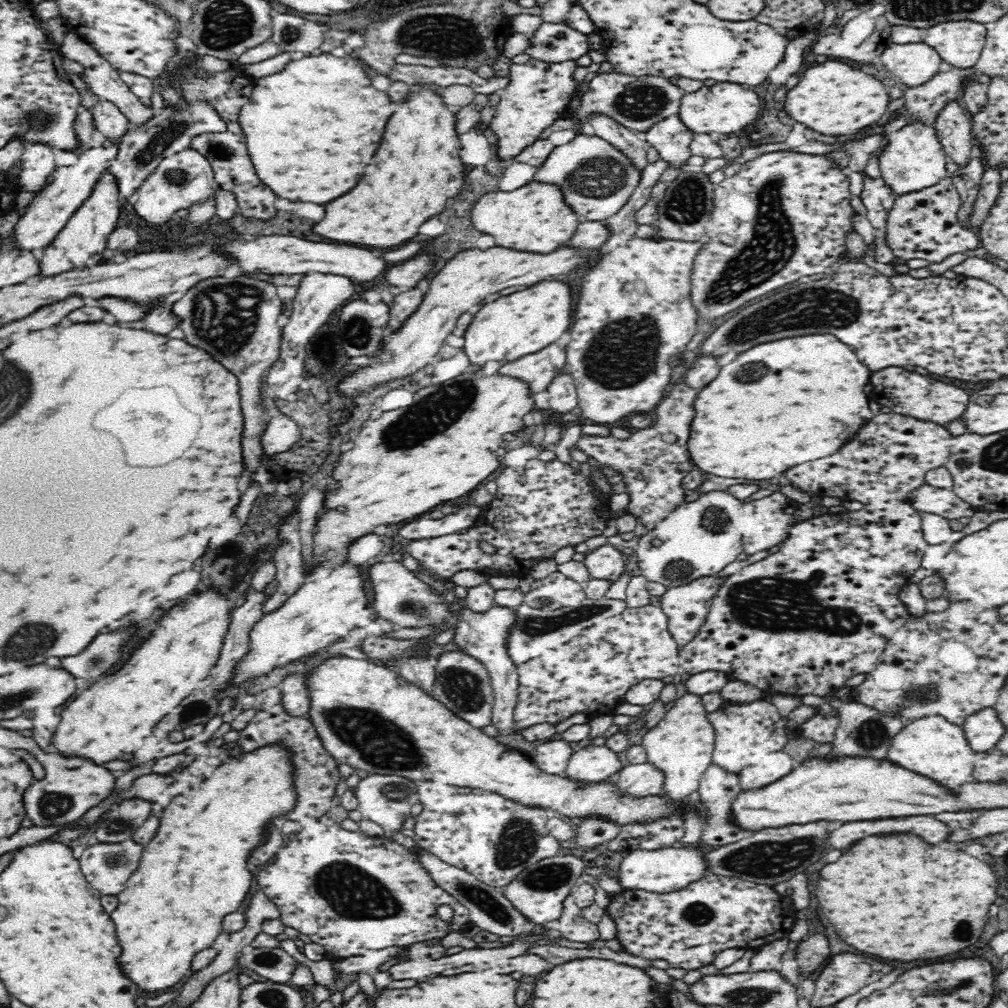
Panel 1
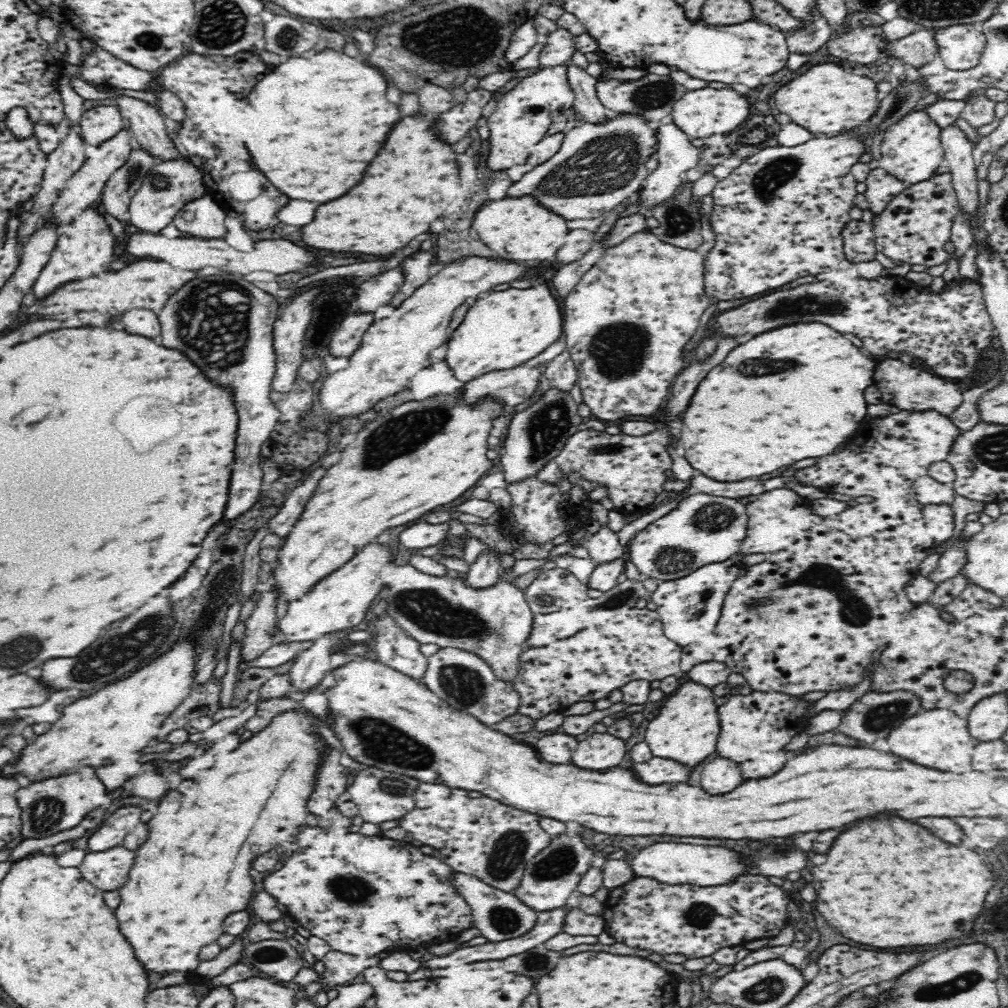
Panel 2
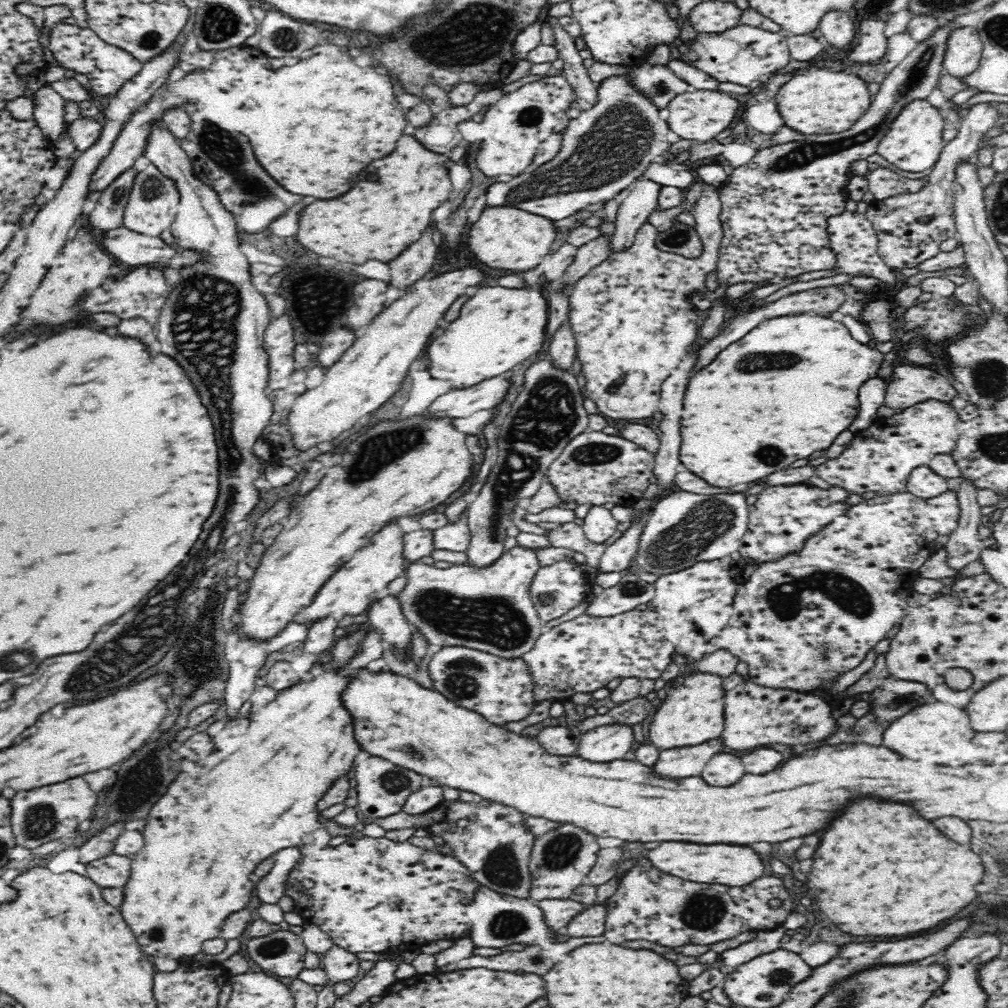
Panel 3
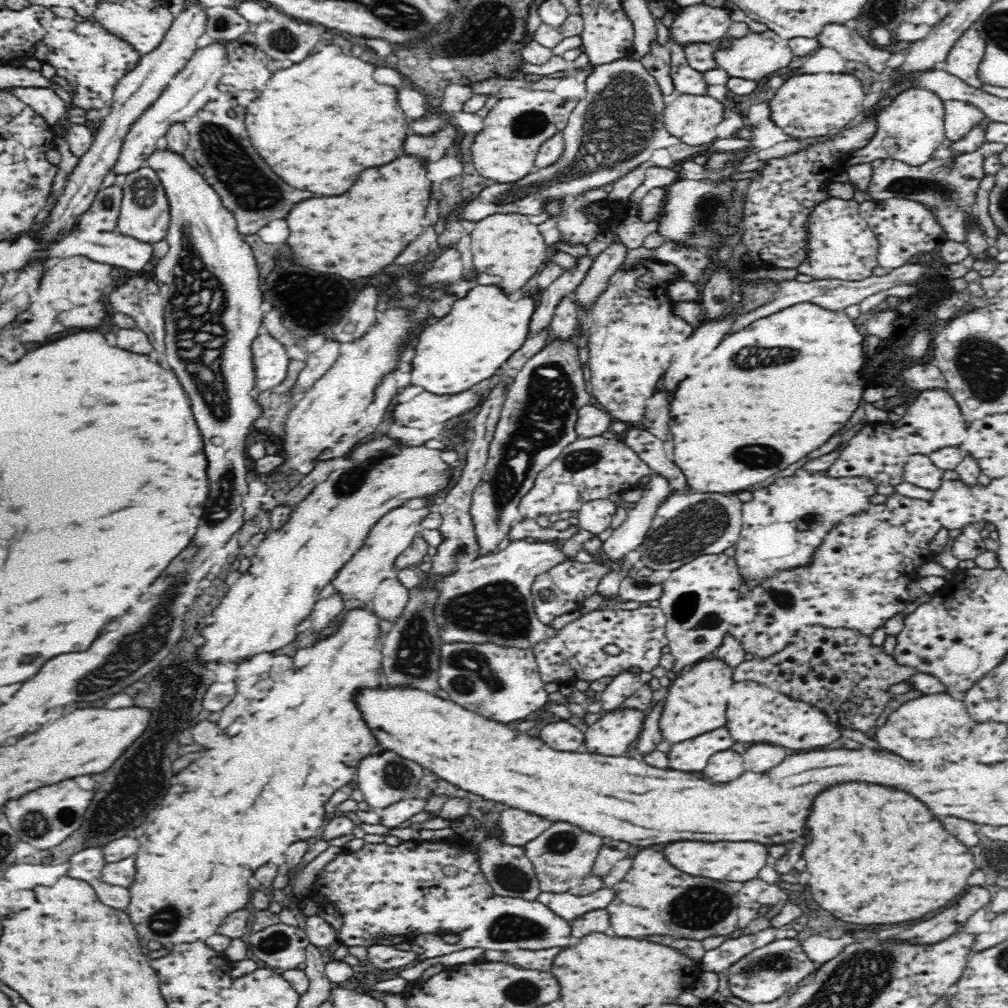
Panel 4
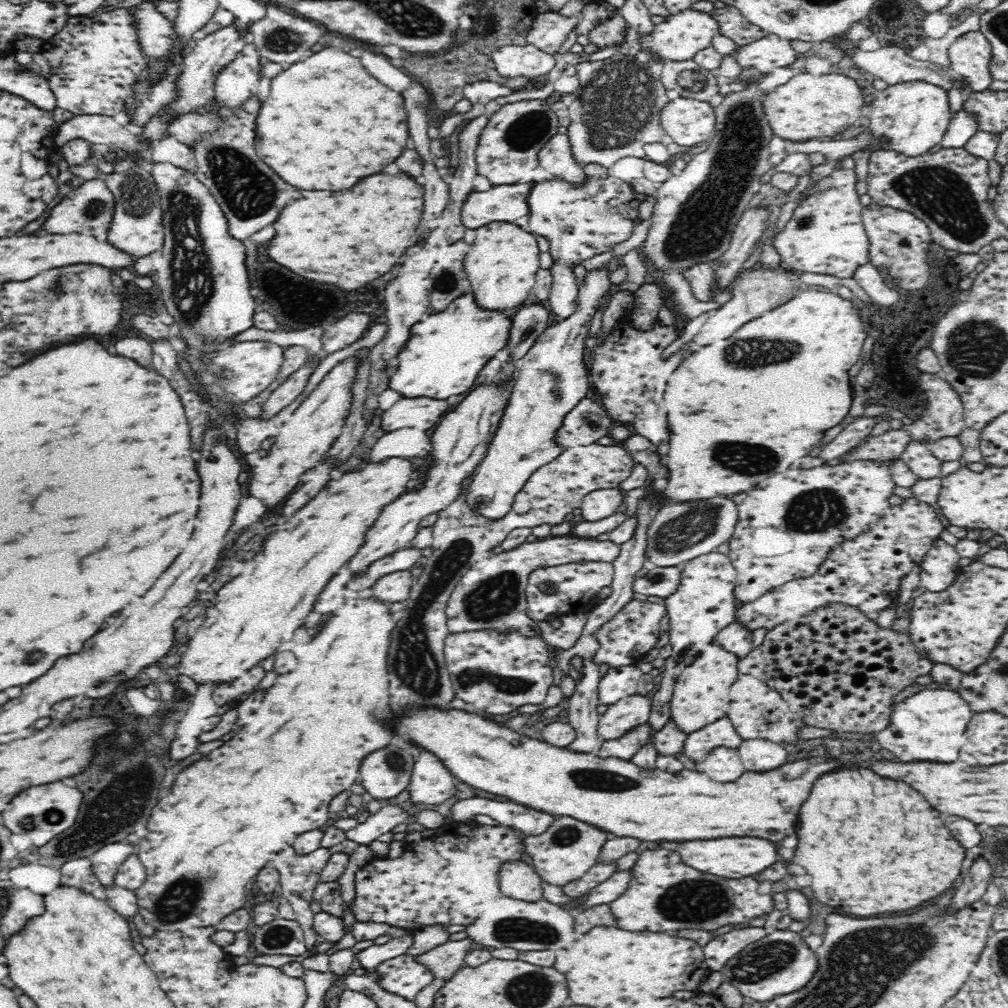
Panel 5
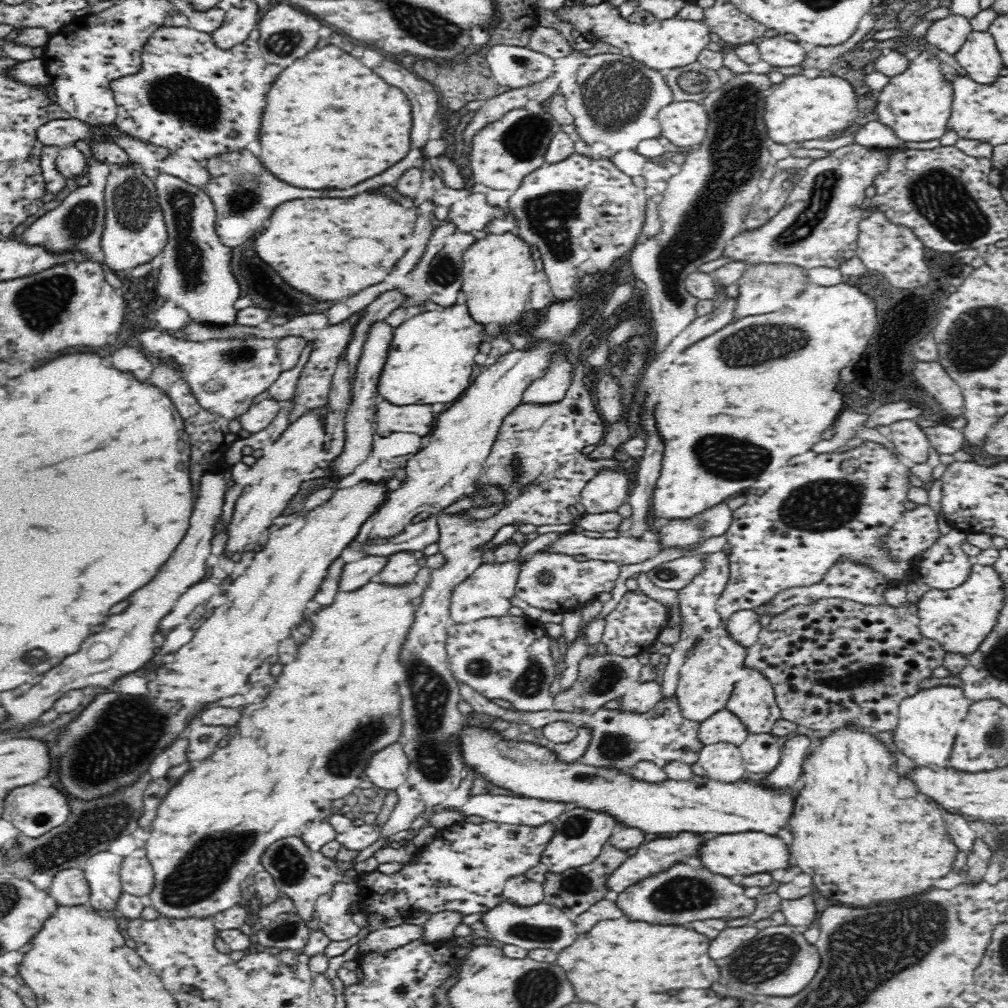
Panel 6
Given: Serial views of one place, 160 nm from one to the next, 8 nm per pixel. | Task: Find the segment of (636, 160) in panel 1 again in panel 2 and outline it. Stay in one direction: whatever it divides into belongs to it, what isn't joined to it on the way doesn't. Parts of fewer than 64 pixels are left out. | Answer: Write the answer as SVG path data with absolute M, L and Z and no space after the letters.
M571 58L564 62L566 76L575 100L573 109L582 114L584 121L590 123L604 123L613 113L600 103L596 91L597 78L592 77L586 69L572 63Z

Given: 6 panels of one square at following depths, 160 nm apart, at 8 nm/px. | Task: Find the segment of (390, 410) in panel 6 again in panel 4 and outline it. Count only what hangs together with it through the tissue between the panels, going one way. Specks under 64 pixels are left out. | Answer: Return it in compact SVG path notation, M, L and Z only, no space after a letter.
M462 391L460 394L437 395L421 392L409 402L398 403L392 411L394 422L410 428L428 428L438 422L444 423L478 406L480 394Z

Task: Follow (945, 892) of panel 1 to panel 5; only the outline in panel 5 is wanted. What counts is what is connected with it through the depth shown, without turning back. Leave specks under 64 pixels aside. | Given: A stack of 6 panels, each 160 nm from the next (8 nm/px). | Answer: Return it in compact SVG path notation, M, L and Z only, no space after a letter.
M860 766L834 768L834 770L836 772L830 772L830 774L824 774L822 778L818 778L822 782L814 784L808 800L800 808L800 818L798 818L798 824L796 824L796 834L798 834L798 842L800 844L798 844L796 852L794 852L794 864L802 866L812 876L812 888L810 890L815 898L831 906L838 914L846 914L846 916L874 916L874 914L882 914L882 912L898 912L898 910L916 908L920 904L940 896L944 890L948 890L952 880L960 874L960 866L962 866L962 860L964 860L964 848L952 838L950 830L946 830L938 810L934 810L926 802L926 798L922 798L922 794L912 790L912 786L906 784L906 782L882 778L878 774L872 774L872 770L860 768Z

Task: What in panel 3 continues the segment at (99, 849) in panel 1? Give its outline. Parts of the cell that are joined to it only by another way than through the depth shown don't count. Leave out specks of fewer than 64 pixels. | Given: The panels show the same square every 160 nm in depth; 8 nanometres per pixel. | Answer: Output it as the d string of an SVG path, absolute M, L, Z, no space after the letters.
M110 854L89 862L85 867L87 876L101 887L123 887L131 875L133 860L126 855Z

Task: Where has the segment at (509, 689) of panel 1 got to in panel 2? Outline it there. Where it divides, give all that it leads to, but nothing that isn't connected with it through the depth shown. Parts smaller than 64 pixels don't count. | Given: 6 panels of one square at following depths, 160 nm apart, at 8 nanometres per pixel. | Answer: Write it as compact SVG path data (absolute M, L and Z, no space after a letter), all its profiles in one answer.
M522 558L514 560L497 584L486 589L474 589L463 575L452 578L428 575L410 563L395 566L387 586L387 612L398 626L420 644L434 644L442 648L458 648L477 654L487 662L502 680L513 680L520 668L521 654L526 651L532 636L534 613L526 601L526 590L516 586L515 579L528 574L547 562L546 559Z

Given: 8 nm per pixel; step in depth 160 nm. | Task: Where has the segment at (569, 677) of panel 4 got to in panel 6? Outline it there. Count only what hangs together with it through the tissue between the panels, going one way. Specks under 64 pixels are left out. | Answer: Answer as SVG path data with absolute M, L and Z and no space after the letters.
M627 592L620 603L606 619L601 641L608 647L607 652L618 656L634 656L646 652L658 639L661 630L667 626L670 608L654 601L640 592Z

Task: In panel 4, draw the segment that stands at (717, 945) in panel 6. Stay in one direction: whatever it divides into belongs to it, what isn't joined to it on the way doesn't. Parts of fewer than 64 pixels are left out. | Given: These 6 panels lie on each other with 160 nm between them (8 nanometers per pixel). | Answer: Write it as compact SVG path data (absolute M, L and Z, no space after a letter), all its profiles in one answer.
M768 927L751 934L740 935L725 939L718 948L705 950L704 956L699 959L701 969L706 972L722 972L742 956L750 954L752 950L766 946L776 938L776 928Z

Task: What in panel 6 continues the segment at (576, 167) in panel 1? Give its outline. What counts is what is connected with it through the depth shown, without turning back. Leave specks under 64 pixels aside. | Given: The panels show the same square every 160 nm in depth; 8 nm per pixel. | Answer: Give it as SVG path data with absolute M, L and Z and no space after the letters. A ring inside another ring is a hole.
M605 53L589 56L578 72L564 78L562 82L572 77L576 78L576 87L572 95L566 99L566 110L574 118L576 133L588 144L602 142L614 154L620 150L635 150L641 140L658 139L661 136L658 113L673 102L673 93L663 72L649 69L636 59L630 58L628 54ZM472 193L472 196L456 202L448 214L450 224L457 227L457 231L470 233L473 230L483 230L492 218L504 218L505 209L492 207L486 203L486 196L480 193Z

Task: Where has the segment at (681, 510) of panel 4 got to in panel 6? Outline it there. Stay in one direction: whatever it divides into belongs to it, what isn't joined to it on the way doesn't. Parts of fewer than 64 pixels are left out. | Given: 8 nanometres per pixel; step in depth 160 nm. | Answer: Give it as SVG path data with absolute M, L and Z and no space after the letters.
M726 502L711 506L692 520L674 519L659 530L659 541L664 548L694 546L710 536L722 536L733 520L733 510Z

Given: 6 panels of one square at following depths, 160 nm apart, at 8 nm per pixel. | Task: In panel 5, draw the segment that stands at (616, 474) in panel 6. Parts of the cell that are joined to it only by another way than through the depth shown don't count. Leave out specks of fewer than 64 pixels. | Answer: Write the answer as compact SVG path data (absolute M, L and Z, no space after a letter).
M598 488L586 494L582 499L579 512L583 520L602 520L618 512L625 491L619 488Z

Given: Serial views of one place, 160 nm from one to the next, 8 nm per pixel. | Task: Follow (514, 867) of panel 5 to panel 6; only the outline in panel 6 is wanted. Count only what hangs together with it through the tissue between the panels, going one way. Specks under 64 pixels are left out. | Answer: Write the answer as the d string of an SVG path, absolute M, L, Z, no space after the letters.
M526 875L509 878L503 887L503 901L520 907L531 907L542 903L544 897L542 885L539 882L528 879Z

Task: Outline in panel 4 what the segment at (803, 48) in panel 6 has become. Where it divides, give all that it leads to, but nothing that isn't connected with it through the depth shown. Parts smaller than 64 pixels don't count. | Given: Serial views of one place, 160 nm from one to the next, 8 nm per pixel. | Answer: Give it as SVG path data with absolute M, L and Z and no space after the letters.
M768 29L763 33L748 33L739 39L731 39L726 50L715 49L715 61L718 67L723 68L730 76L746 78L746 80L759 80L764 76L771 76L776 70L788 66L795 54L789 47L789 41L780 38L774 31Z

